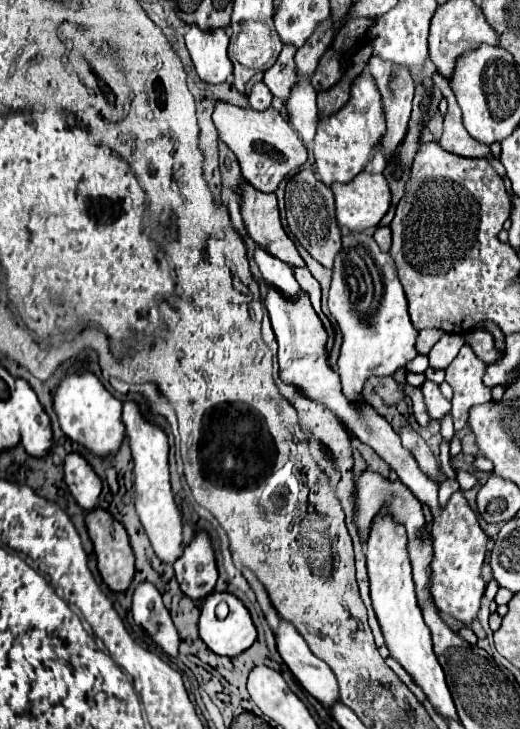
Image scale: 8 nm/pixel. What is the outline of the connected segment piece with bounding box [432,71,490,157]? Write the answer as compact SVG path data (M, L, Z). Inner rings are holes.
M434 71L432 81L434 81L434 85L438 89L445 88L442 95L448 99L448 111L444 115L444 133L442 133L440 145L446 151L454 153L454 155L462 155L462 157L486 157L490 153L490 147L480 143L480 141L476 141L474 137L470 137L470 133L466 133L466 129L462 127L462 112L457 100L454 99L454 93L450 89L448 79L440 71Z

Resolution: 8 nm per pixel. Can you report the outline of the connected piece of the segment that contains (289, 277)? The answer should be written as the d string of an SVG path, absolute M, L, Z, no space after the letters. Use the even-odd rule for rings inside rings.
M256 245L256 249L254 249L254 261L258 263L264 279L266 279L270 285L282 289L282 293L286 293L286 295L290 295L290 297L298 297L300 285L298 285L298 281L294 279L294 273L292 273L292 267L290 267L290 265L286 265L286 263L280 261L278 257L270 255L270 253L268 253L266 249L262 249L260 245Z

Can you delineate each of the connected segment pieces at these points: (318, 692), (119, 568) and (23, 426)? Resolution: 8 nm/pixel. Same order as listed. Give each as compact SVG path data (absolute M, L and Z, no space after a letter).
M282 617L276 629L276 647L282 661L312 697L316 697L324 707L338 701L338 683L332 669L310 651L296 627Z
M92 509L86 513L86 527L88 527L88 535L94 543L94 551L98 557L98 571L104 579L104 583L112 589L112 591L126 591L132 577L134 577L134 555L128 543L128 535L126 529L122 527L120 521L116 521L108 511L104 509Z
M16 379L14 397L10 399L14 403L14 411L20 423L20 437L24 449L30 455L42 457L52 445L52 427L34 389L24 379Z

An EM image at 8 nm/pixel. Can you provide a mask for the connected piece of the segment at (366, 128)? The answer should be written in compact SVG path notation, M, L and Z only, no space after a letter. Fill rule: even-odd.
M362 73L360 77L356 77L354 85L352 85L352 93L350 93L350 101L334 115L324 117L318 125L316 137L314 137L314 157L316 157L316 175L324 185L332 185L334 181L338 183L348 183L350 179L354 179L364 165L370 161L372 155L372 147L376 143L380 143L380 137L386 129L384 117L382 117L382 105L380 105L380 93L378 87L374 83L374 77L368 73Z

